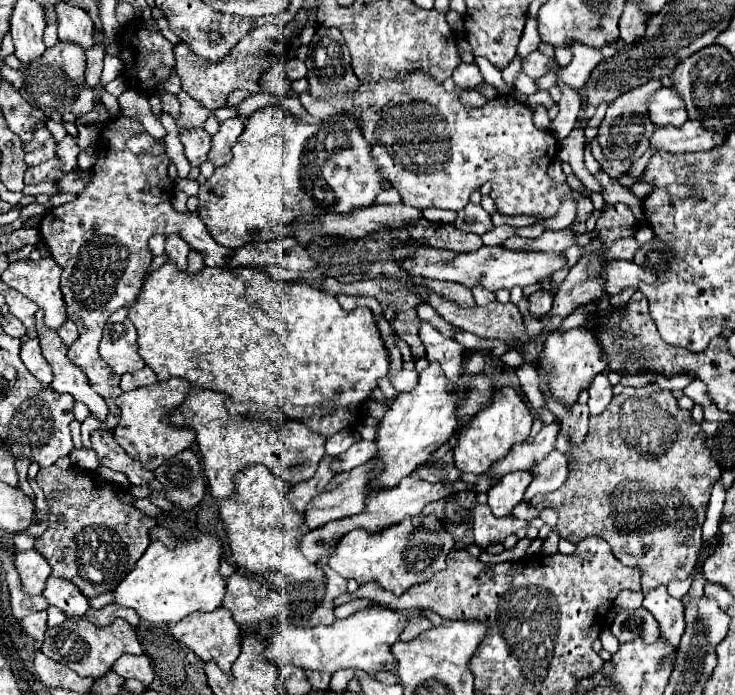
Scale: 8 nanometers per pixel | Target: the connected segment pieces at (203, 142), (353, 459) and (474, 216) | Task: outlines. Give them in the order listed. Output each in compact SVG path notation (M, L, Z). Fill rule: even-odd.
M202 127L184 129L182 135L180 135L180 141L182 141L184 153L186 153L186 157L192 167L198 167L208 159L212 137Z
M360 439L358 443L354 443L346 453L342 453L338 459L338 463L332 465L332 469L336 473L342 473L342 471L350 471L358 465L364 465L368 463L370 459L376 457L376 443L374 441L366 441L366 439Z
M468 203L462 211L458 211L458 217L452 225L476 235L484 235L496 227L492 223L492 217L480 205L472 205L472 203Z

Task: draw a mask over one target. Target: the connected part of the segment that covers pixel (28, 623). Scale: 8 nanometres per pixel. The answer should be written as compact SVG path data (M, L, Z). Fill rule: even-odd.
M38 611L38 613L30 613L26 617L22 617L18 621L18 625L22 627L22 631L26 635L30 635L34 641L44 641L44 631L46 631L46 611Z

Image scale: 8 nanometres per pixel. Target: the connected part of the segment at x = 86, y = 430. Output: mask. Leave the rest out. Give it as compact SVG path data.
M88 415L86 421L82 423L82 445L84 449L90 449L90 433L96 431L102 425L102 421L96 421L94 415Z

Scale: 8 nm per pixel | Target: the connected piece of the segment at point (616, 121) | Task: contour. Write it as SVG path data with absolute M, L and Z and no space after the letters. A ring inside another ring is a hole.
M648 81L646 85L632 89L610 103L606 117L598 127L598 143L606 155L606 163L602 165L602 171L608 173L612 179L626 175L630 171L632 161L646 153L648 135L652 135L652 131L656 129L654 123L648 119L648 101L652 93L656 93L660 87L662 87L660 81Z

